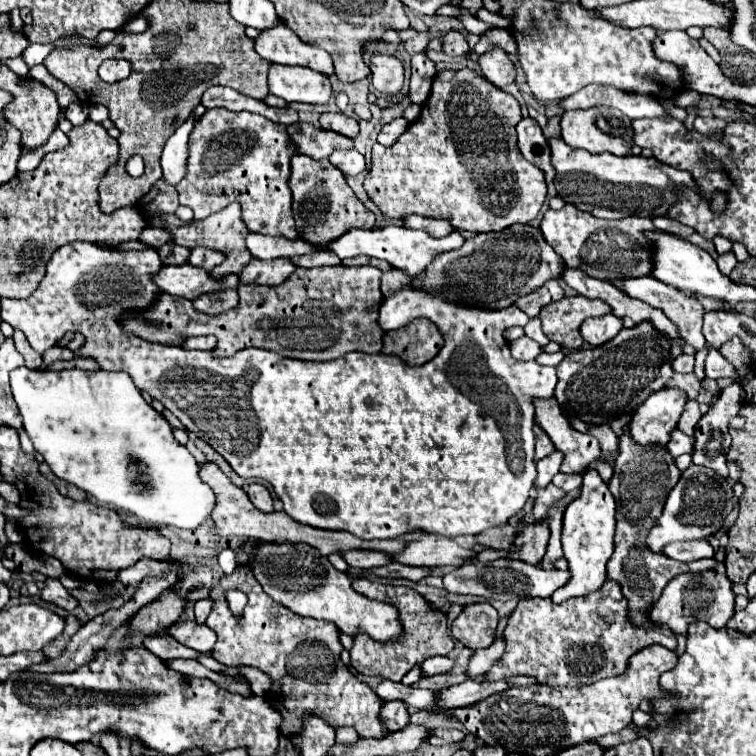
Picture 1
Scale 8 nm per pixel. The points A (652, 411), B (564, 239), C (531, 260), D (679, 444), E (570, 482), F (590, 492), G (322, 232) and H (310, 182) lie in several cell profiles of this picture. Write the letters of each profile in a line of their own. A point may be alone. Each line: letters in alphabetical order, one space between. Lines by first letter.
A
B
C
D
E
F
G H

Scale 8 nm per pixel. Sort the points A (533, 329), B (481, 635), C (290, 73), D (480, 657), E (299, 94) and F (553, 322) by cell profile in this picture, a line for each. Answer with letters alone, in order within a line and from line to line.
A
B
C E
D
F

